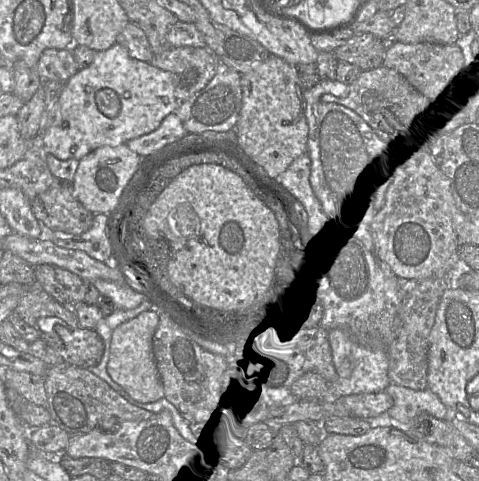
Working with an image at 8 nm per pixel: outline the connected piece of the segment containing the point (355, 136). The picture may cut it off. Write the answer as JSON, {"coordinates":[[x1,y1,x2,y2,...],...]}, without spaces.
{"coordinates":[[321,79,315,86,304,91,305,99,305,116,307,124,309,127,308,142,307,142,307,152,311,159,311,175,310,175,310,184,312,190,321,203,327,217,343,227,346,231,352,234,355,239,365,248,371,249,371,239,369,237,369,224,372,219,371,213,371,203,373,202,373,196,375,195,376,187,376,175,375,175,375,162,377,160,378,154,383,150,389,150,391,153,402,153,405,151,395,151,383,142,375,131,353,110,343,106,339,103,339,99,344,99,349,92,349,85,342,82,334,80]]}

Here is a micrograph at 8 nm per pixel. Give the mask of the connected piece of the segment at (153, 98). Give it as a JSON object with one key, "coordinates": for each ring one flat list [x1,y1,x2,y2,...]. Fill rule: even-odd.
{"coordinates":[[115,43,112,47,110,47,107,50,97,51,95,53,95,57,94,57,93,62,88,67,86,67,86,68,84,68,82,70,78,70,77,73,74,76,72,76,70,79,68,79,65,82,65,86,64,86,64,88,62,90,62,93,61,93,61,95,59,97,58,103,56,104,56,107,54,108,54,115,51,116,51,125,50,125,50,127,47,128,43,133,39,133,42,136,45,160,46,160,46,154,52,154,56,158,58,158,59,160,68,160,68,159,80,160,81,158,83,158,84,156,86,156,87,154,89,154,90,152,92,152,93,150,101,147,101,146,118,146,120,144,125,144,129,140,138,138,140,136,143,136,145,134,149,134,149,133,155,131,160,126,161,122,164,120,164,118,167,115,169,115,170,113,174,112,178,106,179,106,179,102,178,102,177,98,175,97,172,74,170,72,168,72,168,71,164,71,162,69,159,69,159,68,153,66,152,64,150,64,148,62,140,61,140,60,137,60,137,59,134,59,134,58,130,57,129,53,128,53,128,50,123,45]]}

